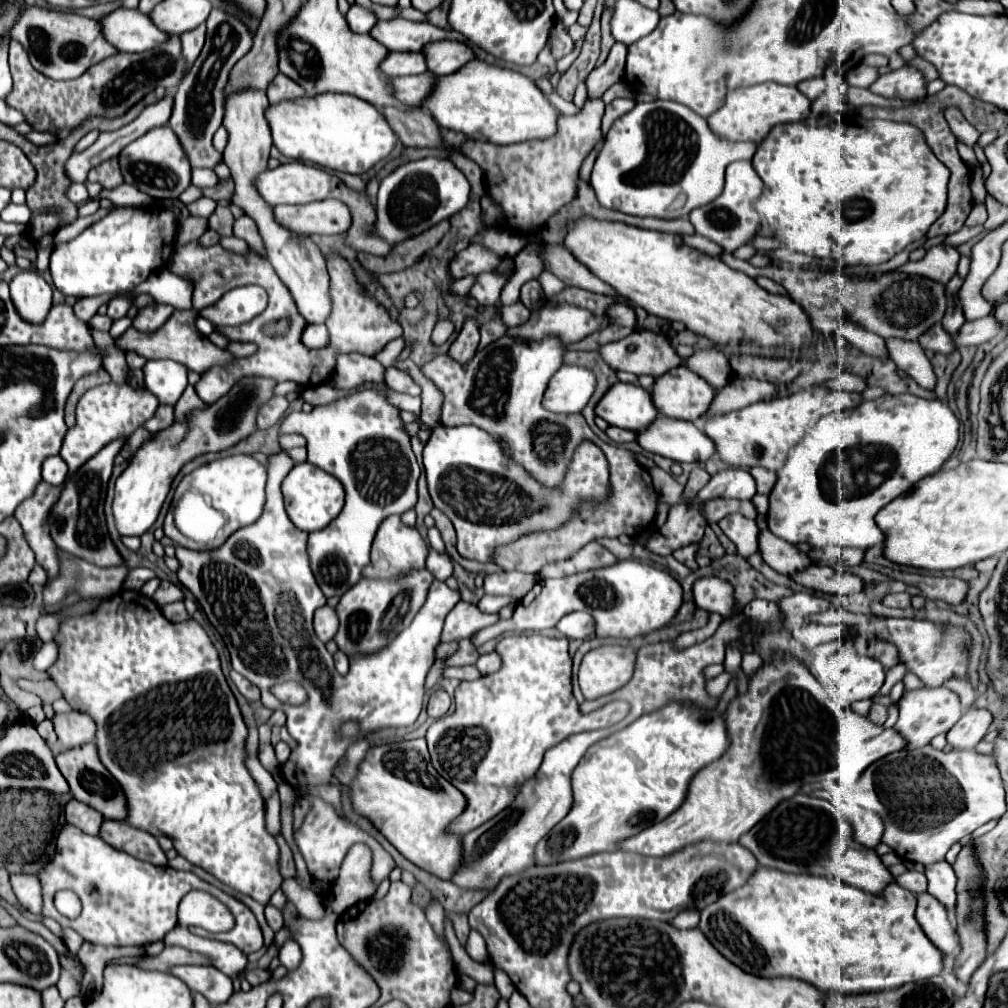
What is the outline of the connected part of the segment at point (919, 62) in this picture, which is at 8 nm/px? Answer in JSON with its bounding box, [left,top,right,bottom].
[906,57,938,81]

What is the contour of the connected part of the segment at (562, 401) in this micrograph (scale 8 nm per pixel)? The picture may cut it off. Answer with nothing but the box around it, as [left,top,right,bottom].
[544,365,596,413]

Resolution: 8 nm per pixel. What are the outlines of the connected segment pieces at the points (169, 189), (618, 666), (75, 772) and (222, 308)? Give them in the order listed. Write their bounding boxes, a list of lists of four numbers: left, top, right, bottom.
[[118,125,190,199],[578,645,636,701],[56,743,128,821],[204,287,268,327]]

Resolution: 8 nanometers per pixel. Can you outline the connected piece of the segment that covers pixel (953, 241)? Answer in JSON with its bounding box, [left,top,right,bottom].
[944,225,984,247]

